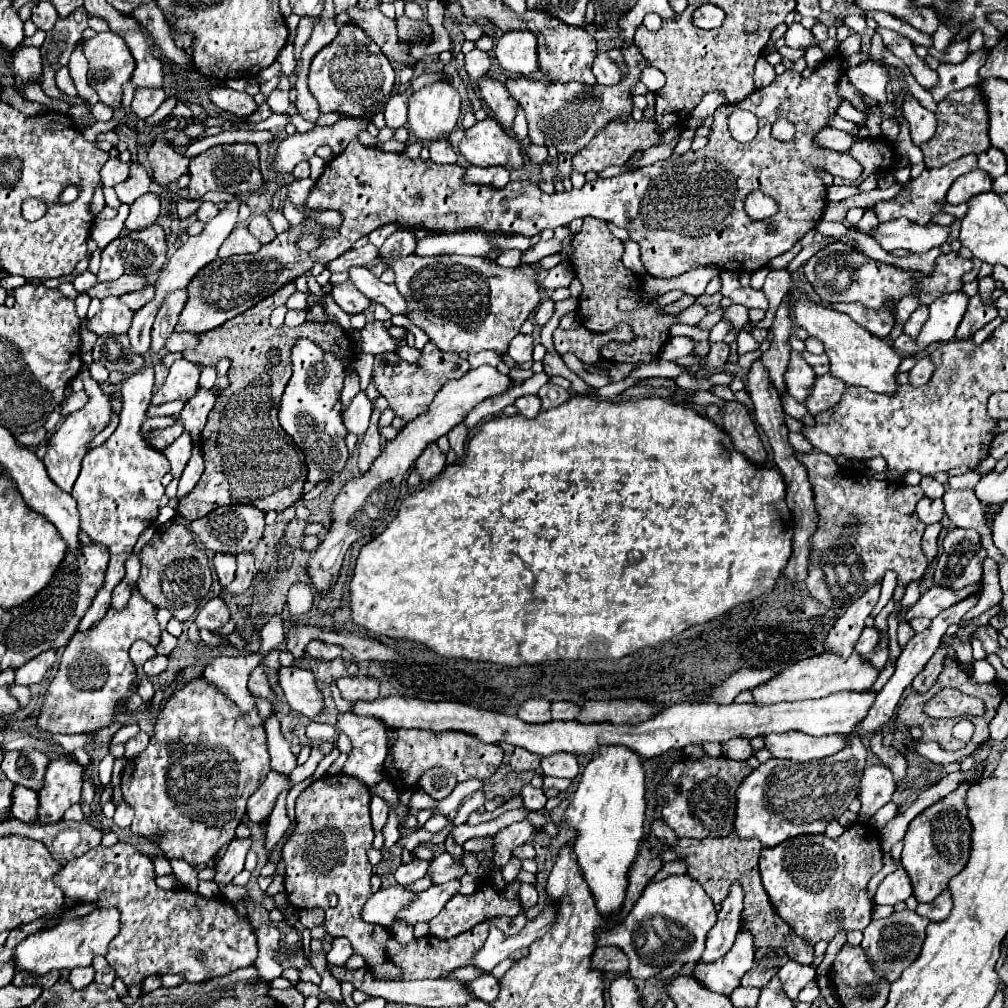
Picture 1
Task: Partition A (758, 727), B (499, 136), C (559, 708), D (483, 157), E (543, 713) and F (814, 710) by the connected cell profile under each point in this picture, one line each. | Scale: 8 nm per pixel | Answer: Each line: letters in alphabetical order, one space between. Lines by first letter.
A F
B D
C
E

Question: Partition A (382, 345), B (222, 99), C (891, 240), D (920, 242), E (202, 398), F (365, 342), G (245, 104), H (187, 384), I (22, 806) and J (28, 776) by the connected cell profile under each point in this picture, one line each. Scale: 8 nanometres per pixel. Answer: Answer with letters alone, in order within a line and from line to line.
A F
B G
C D
E
H
I
J

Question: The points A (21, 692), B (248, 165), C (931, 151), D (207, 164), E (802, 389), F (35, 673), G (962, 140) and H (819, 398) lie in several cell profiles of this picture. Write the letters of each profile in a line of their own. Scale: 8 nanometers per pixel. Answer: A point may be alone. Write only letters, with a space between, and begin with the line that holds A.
A
B D
C G
E
F
H

